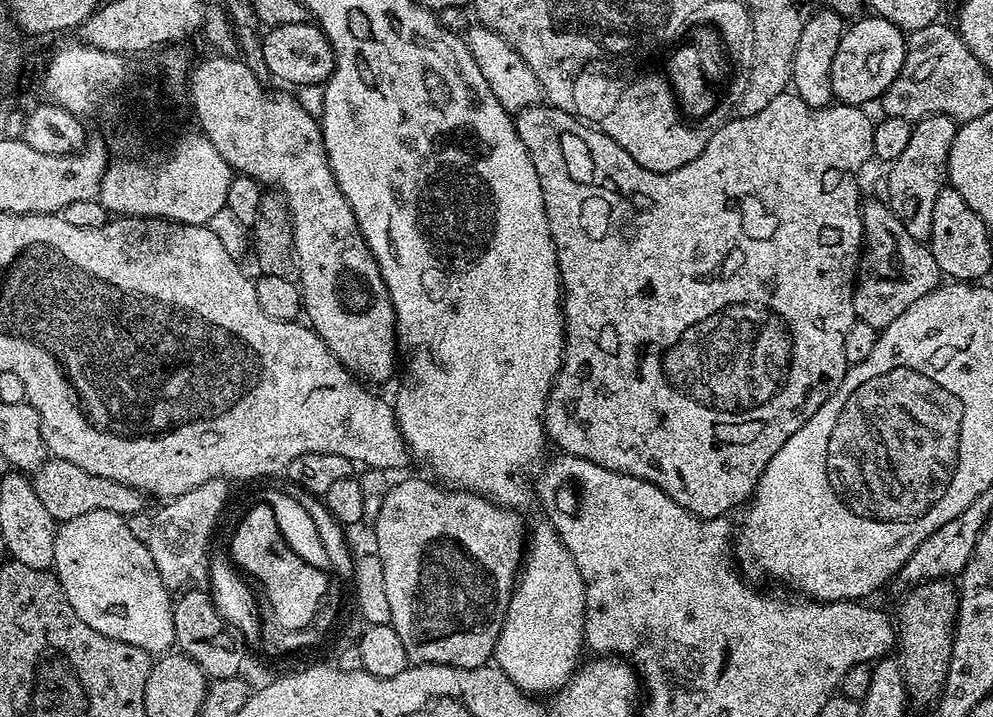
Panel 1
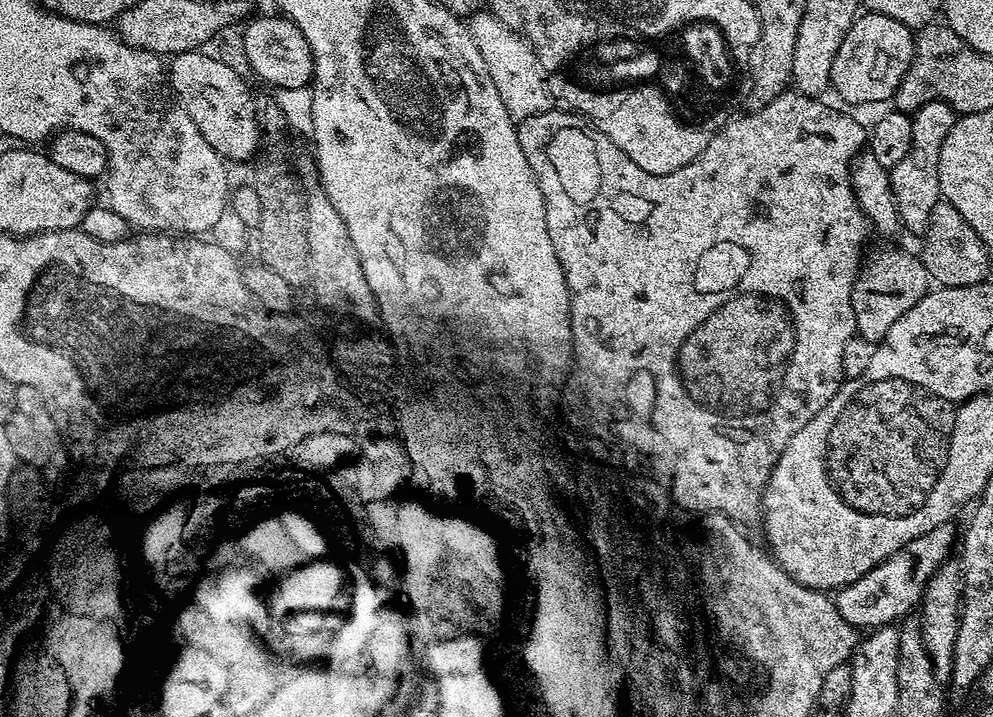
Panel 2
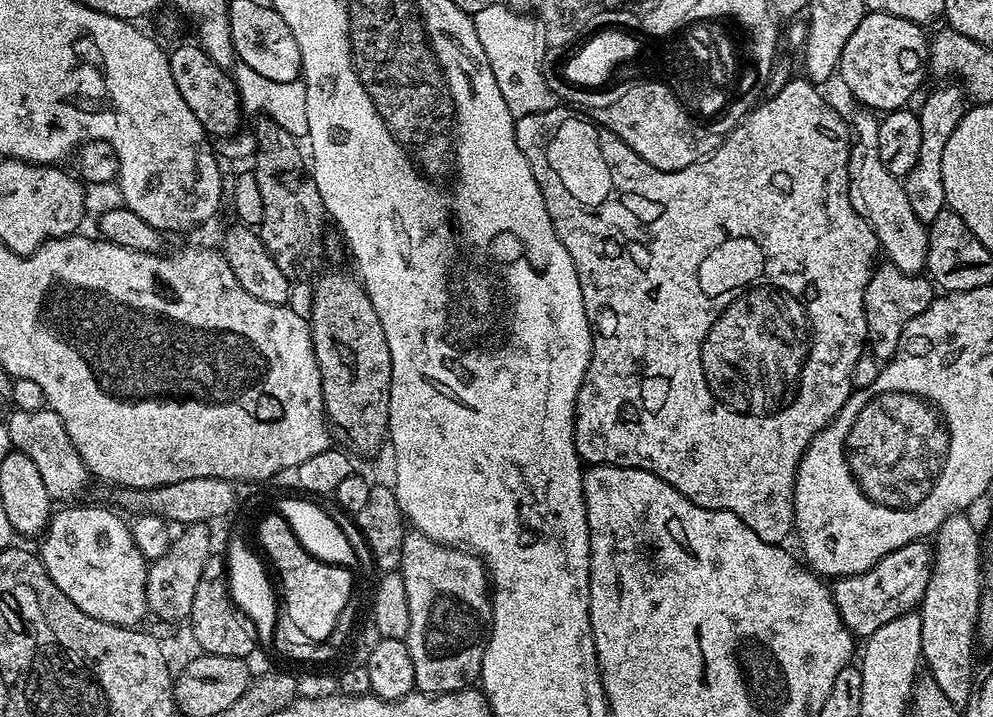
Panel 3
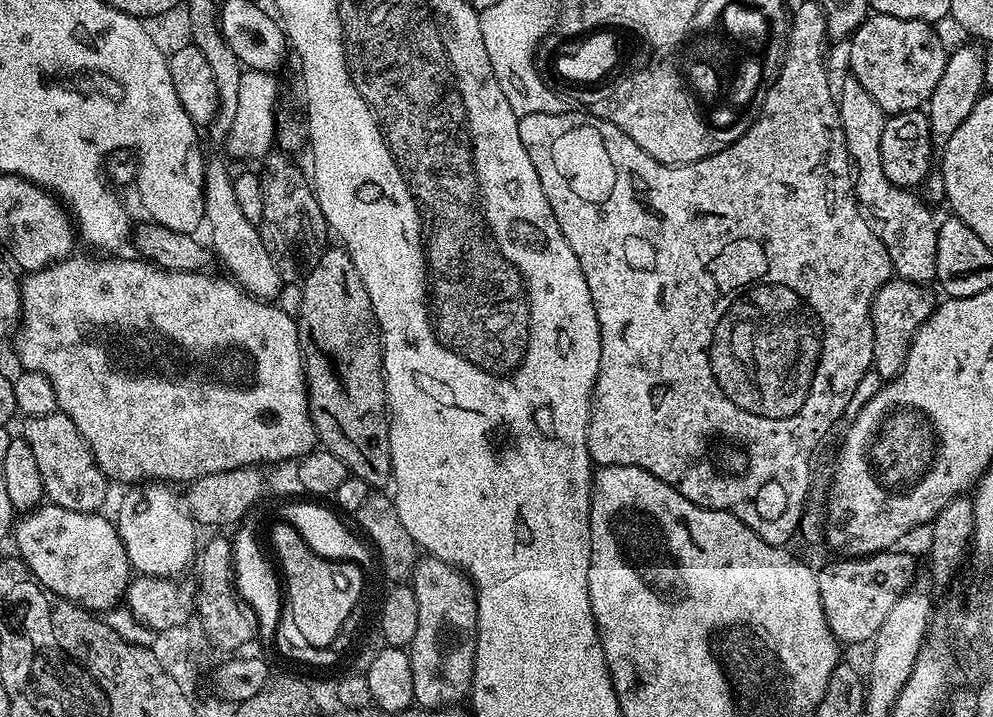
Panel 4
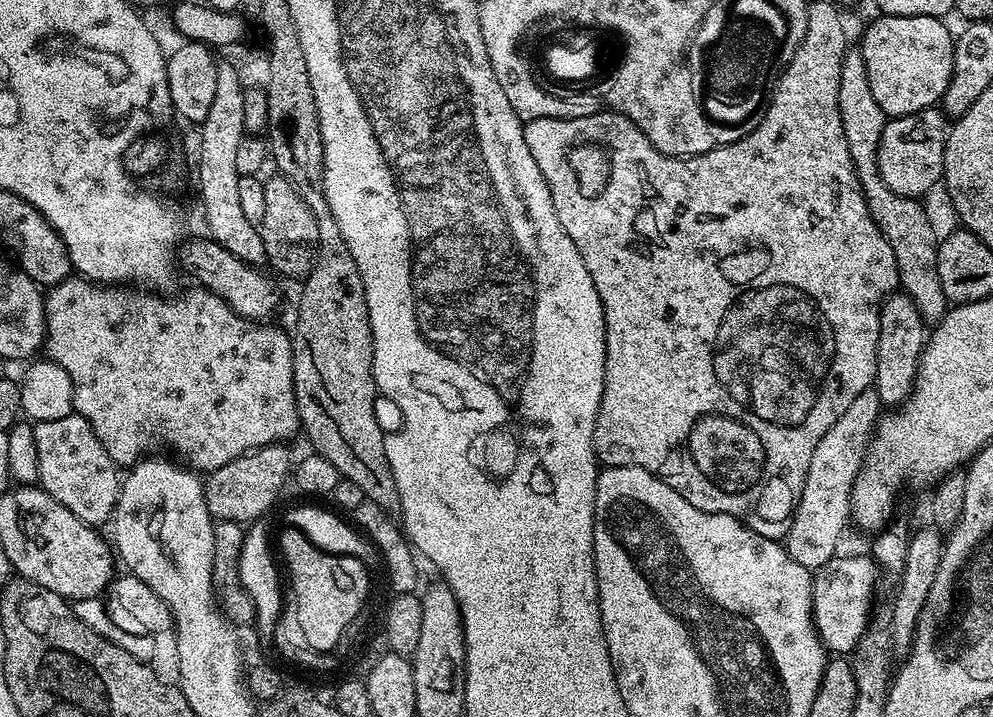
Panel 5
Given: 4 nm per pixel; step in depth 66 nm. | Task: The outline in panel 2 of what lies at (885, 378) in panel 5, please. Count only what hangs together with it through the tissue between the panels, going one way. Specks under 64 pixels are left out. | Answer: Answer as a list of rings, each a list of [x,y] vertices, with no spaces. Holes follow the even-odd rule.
[[[880,248],[870,256],[856,278],[852,305],[857,333],[873,342],[883,342],[898,318],[902,318],[906,310],[910,310],[928,293],[930,277],[923,259],[917,253],[915,256],[904,248]]]

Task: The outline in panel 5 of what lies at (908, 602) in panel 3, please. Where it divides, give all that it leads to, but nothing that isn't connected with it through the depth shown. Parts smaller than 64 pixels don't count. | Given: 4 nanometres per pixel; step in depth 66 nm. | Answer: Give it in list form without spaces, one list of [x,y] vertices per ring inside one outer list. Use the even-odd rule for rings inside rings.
[[[837,554],[830,562],[815,569],[812,577],[812,621],[825,649],[832,654],[851,654],[874,615],[872,599],[876,596],[878,565],[871,555]]]

